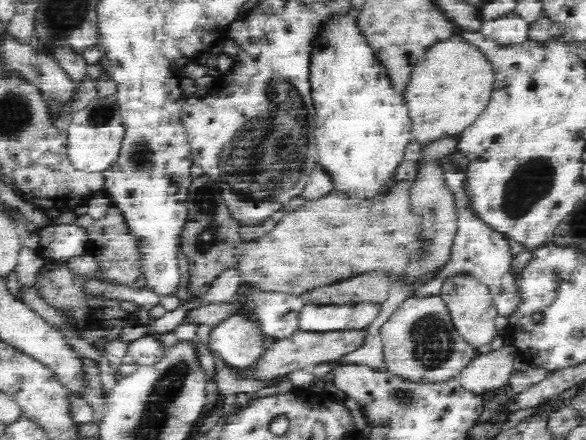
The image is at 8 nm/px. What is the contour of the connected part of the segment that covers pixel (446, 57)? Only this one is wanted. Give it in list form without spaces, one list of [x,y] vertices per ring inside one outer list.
[[[459,34],[453,36],[451,40],[445,40],[439,44],[434,44],[421,59],[416,67],[412,70],[412,79],[409,80],[407,90],[404,92],[404,101],[408,108],[408,115],[412,120],[412,136],[421,146],[430,143],[431,141],[439,138],[445,138],[445,136],[458,136],[460,132],[463,132],[470,124],[473,124],[477,120],[477,117],[485,110],[485,107],[490,101],[490,96],[494,85],[494,72],[492,64],[487,60],[487,57],[482,53],[475,45],[469,43],[463,39]]]

